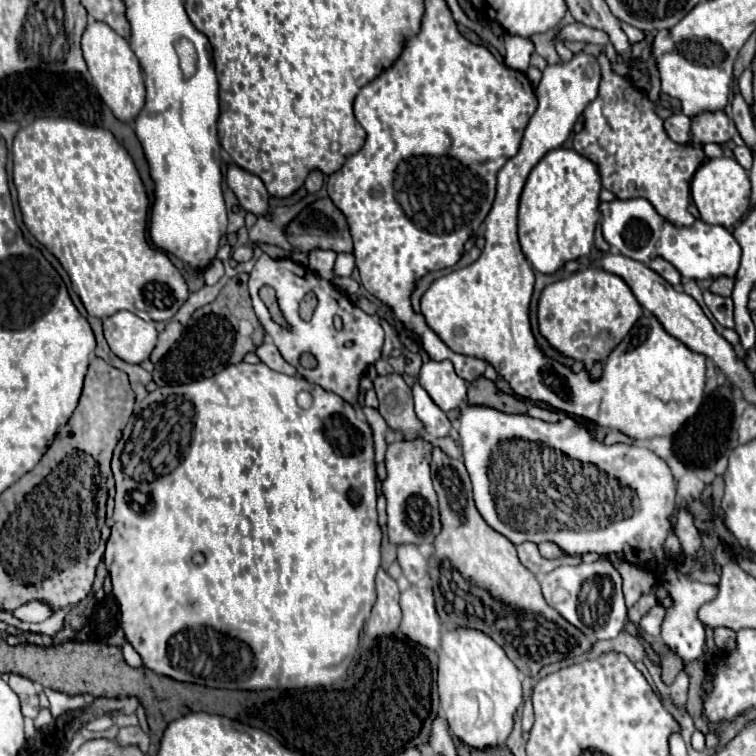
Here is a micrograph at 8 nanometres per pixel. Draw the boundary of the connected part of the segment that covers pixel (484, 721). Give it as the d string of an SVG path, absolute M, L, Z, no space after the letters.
M460 627L442 635L438 695L450 733L462 745L480 751L504 747L514 727L514 713L522 703L520 671L494 639L480 631Z

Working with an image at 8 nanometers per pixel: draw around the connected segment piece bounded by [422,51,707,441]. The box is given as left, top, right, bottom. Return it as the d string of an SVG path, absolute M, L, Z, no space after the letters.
M584 51L574 53L572 61L548 65L542 73L540 85L536 89L538 95L538 109L530 117L524 139L520 145L520 151L498 171L498 193L492 205L492 211L488 213L484 225L484 251L480 259L464 269L456 269L438 281L430 285L426 295L422 297L422 315L426 317L426 323L430 329L438 333L438 337L456 353L484 359L488 365L496 369L496 373L510 383L514 393L522 399L542 401L550 405L556 411L562 411L570 417L588 421L596 427L616 429L628 435L634 441L646 441L652 437L662 435L674 435L690 417L696 415L700 403L704 401L704 387L706 382L706 357L690 351L684 343L674 339L664 331L660 321L656 317L640 317L638 323L630 329L630 333L620 341L620 345L610 353L610 357L604 361L602 375L598 379L592 379L586 369L574 373L568 365L562 365L538 347L536 337L532 333L530 325L530 299L534 291L534 271L530 263L526 261L520 243L518 243L518 205L520 195L526 185L526 179L532 171L532 167L552 149L562 147L562 143L570 137L574 123L586 109L586 105L596 99L600 87L600 63L594 55L588 55Z

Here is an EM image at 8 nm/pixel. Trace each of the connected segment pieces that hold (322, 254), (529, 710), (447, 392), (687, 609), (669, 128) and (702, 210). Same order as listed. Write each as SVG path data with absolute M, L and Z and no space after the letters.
M316 249L316 251L310 251L308 257L310 257L310 269L316 275L320 275L322 279L332 279L334 277L334 273L332 273L334 259L336 259L336 253L334 251Z
M531 695L524 702L524 708L522 713L522 728L525 732L529 732L534 723L533 706L531 702Z
M428 361L418 375L420 385L442 411L458 409L466 399L466 381L460 379L450 361Z
M676 569L664 571L664 587L670 591L672 607L666 611L664 623L662 623L662 641L676 651L684 662L691 662L702 657L705 653L706 636L703 624L696 616L698 607L712 601L718 595L718 585L708 583L694 583L692 579L684 577L684 573Z
M684 113L670 115L668 119L664 119L664 129L672 141L680 145L690 143L690 119Z
M708 159L702 163L691 181L691 199L704 223L730 229L750 207L750 179L734 159Z

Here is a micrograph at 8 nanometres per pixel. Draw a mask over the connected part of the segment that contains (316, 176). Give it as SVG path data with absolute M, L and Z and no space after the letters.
M312 171L312 173L308 175L304 187L306 187L308 193L318 193L320 187L322 187L322 183L324 183L324 175L322 175L320 171Z

